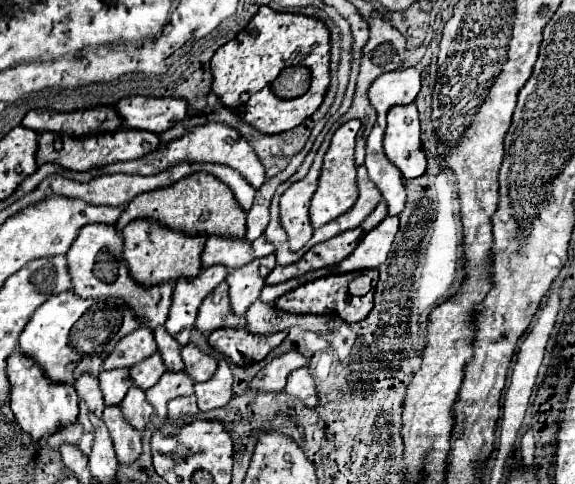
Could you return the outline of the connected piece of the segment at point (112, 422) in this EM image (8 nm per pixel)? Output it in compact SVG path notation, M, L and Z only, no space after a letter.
M108 405L104 409L102 419L104 419L104 423L112 435L118 461L120 463L132 463L142 453L140 433L124 419L120 405Z

